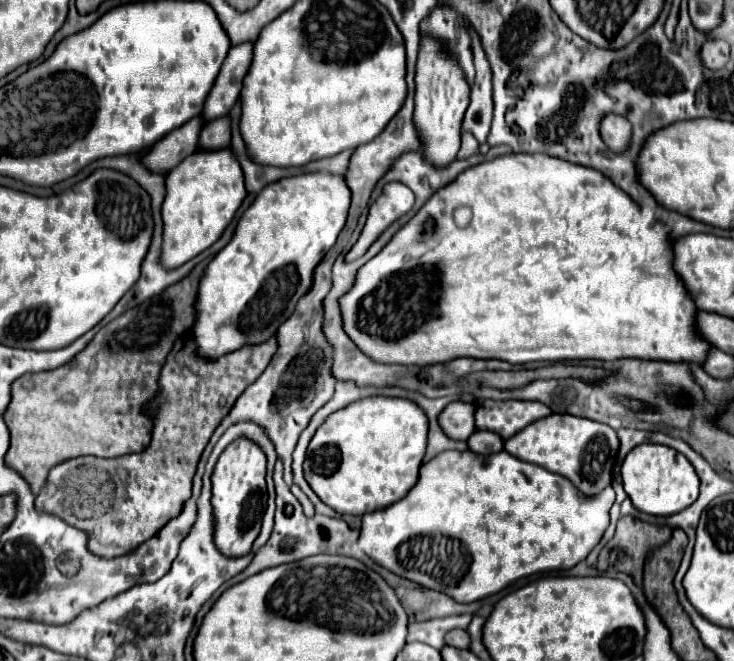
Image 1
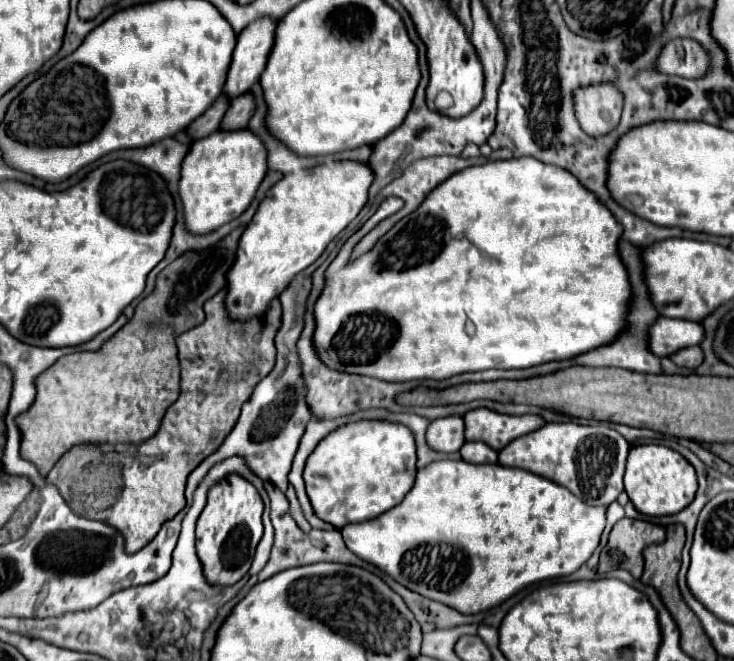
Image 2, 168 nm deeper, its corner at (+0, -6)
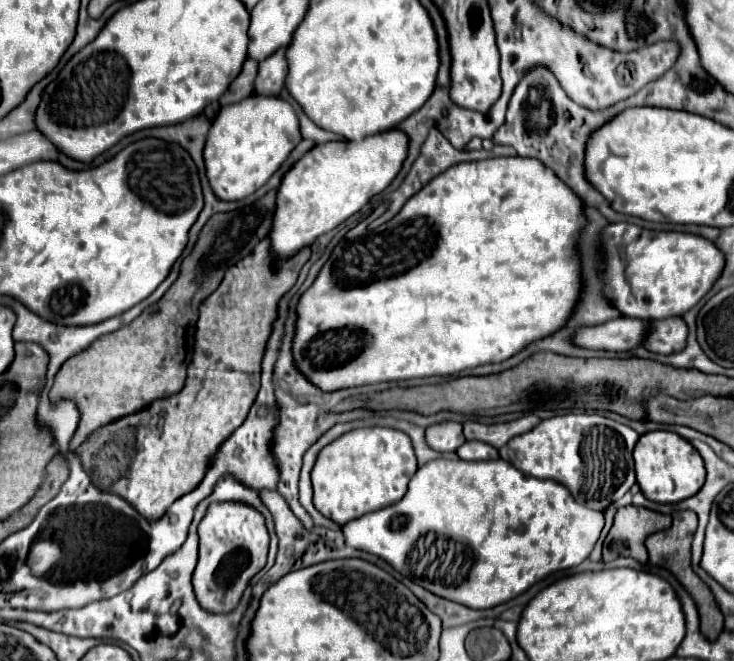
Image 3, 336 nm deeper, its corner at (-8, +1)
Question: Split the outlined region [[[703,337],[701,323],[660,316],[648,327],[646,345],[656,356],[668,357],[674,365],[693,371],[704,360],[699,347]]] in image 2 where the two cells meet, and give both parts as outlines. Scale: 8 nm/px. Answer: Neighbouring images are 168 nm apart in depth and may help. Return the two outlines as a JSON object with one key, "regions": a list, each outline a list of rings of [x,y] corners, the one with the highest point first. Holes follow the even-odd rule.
{"regions":[[[[657,317],[648,327],[646,345],[656,356],[668,357],[703,341],[704,326],[690,320]]],[[[699,345],[688,346],[686,349],[679,349],[678,352],[668,355],[668,358],[673,361],[674,365],[693,371],[703,363],[704,353],[701,350]]]]}

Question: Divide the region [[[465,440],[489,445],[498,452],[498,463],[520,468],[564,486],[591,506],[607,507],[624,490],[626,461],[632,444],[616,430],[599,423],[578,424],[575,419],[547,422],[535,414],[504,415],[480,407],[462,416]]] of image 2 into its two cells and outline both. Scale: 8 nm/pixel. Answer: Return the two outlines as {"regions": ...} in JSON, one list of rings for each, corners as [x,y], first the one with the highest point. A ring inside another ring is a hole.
{"regions":[[[[485,407],[469,410],[462,418],[466,441],[483,442],[497,452],[516,438],[530,434],[546,424],[540,415],[508,416]]],[[[569,417],[547,422],[542,428],[509,442],[507,446],[498,452],[498,463],[509,468],[520,468],[537,476],[547,478],[551,482],[556,482],[569,490],[573,496],[576,496],[582,502],[589,503],[591,506],[607,507],[614,500],[617,501],[617,497],[624,490],[624,473],[631,447],[632,444],[628,443],[613,428],[599,423],[593,423],[592,425],[578,424],[575,419]]]]}

